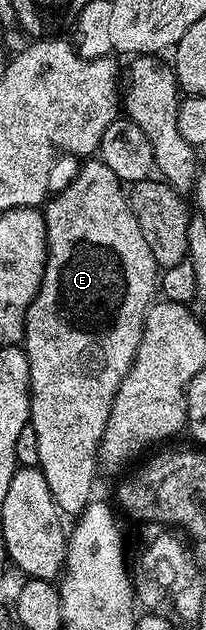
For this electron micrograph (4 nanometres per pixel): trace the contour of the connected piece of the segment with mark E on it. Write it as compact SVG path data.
M88 157L83 160L77 176L70 185L59 194L53 194L47 200L42 211L44 223L48 226L48 260L44 266L42 285L34 297L34 301L28 306L28 312L24 314L24 341L23 349L30 365L30 381L28 392L30 393L30 426L34 429L34 437L38 437L38 461L40 472L46 477L46 485L50 485L50 493L54 497L57 507L65 516L78 517L88 508L93 498L92 486L98 476L98 460L100 458L100 442L102 433L106 429L106 421L110 417L110 409L114 405L114 397L135 361L138 353L138 345L144 336L144 322L149 309L158 295L158 268L154 261L154 253L150 253L150 245L146 245L146 237L142 237L142 229L138 229L138 217L134 217L132 206L128 204L128 196L118 177L98 157Z

